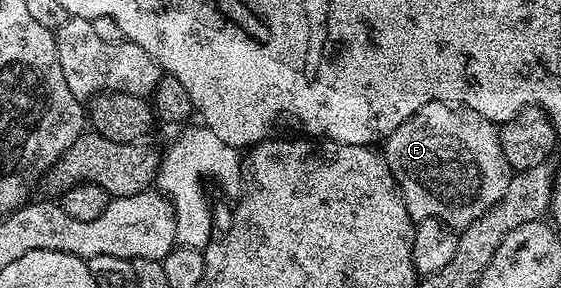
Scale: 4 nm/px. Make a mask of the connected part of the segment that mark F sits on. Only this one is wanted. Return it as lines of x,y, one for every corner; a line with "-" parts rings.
428,103
427,105
423,105
423,109
419,109
411,117
407,117
407,121
403,121
403,125
399,125
399,129
395,129
388,135
383,143
383,154
387,165
391,169
391,173
395,177
397,187
401,191
403,201
407,205
409,216
414,221
438,219
441,223
446,223
447,226
454,229
464,229
479,217
483,217
483,213
487,209
494,207
503,197
503,193
507,193
507,185
511,178
511,168
507,157
503,157
503,145
499,141
498,124
487,121
479,113
475,113
471,109
452,103

